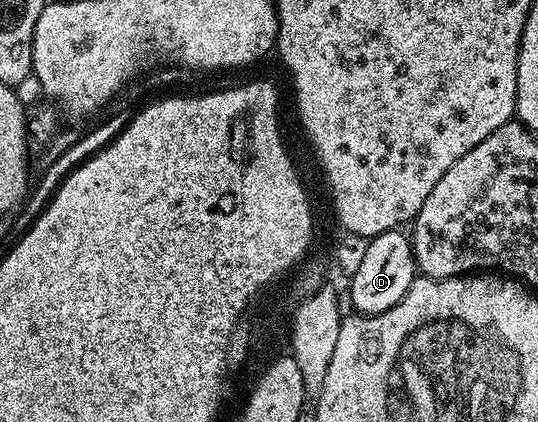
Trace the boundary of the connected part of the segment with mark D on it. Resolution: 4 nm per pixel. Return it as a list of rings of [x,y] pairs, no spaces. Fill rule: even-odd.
[[[399,229],[375,235],[367,241],[365,257],[357,273],[349,279],[351,303],[355,306],[352,308],[360,315],[376,315],[388,311],[405,297],[409,285],[413,285],[416,277],[415,250],[411,248],[410,238]]]

